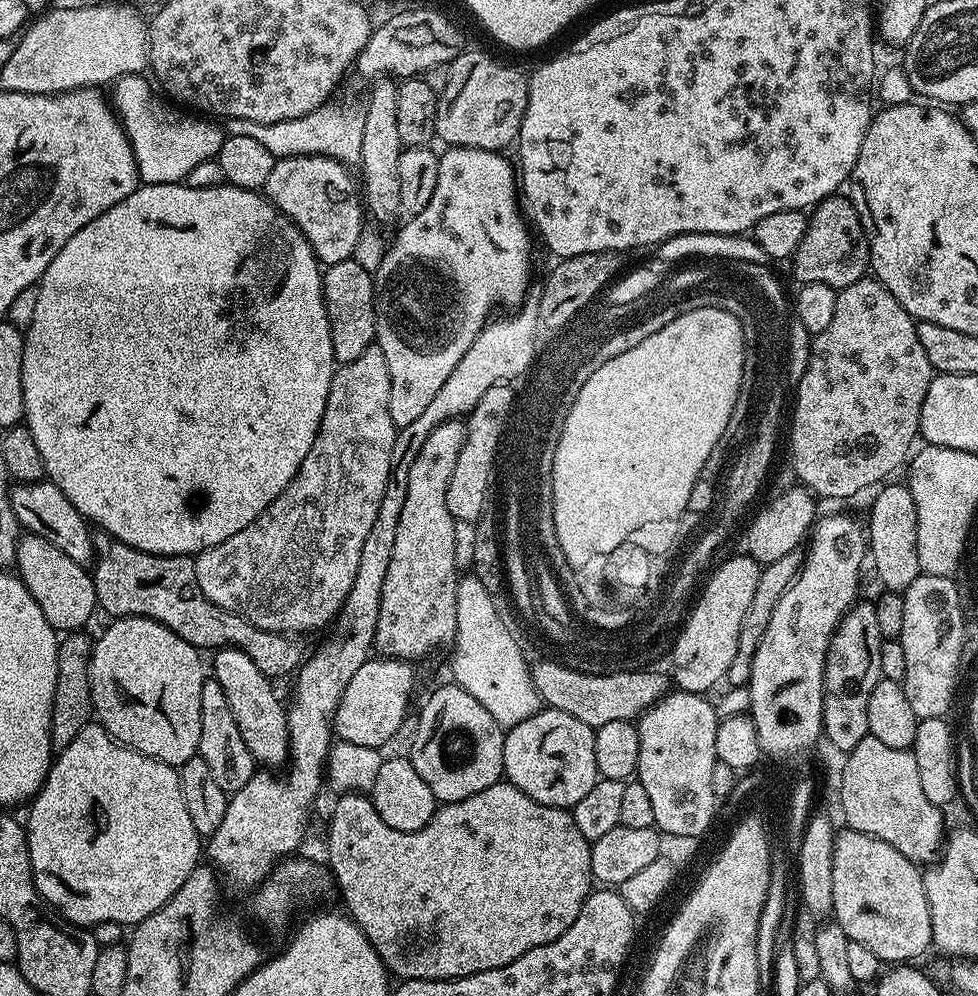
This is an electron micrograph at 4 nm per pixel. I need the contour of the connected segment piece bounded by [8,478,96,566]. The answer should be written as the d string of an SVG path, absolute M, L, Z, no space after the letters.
M43 478L32 483L17 483L9 491L8 501L25 533L46 538L50 546L58 546L58 550L62 550L66 558L74 558L74 562L88 566L95 561L93 529L72 505L70 498L66 498L66 494L62 494L62 490L58 490L51 480Z

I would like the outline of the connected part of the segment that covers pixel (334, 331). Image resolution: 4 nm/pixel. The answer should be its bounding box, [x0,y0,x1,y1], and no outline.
[323,258,376,365]

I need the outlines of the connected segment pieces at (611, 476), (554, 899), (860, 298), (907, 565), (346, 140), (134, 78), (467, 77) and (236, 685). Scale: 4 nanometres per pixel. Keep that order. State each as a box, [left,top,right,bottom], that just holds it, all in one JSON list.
[[552,308,744,570],[328,782,594,980],[790,278,934,500],[866,483,922,594],[226,106,363,165],[110,74,225,184],[436,52,528,153],[210,648,289,769]]

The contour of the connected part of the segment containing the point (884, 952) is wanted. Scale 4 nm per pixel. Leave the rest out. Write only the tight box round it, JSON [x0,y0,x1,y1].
[832,827,932,962]

